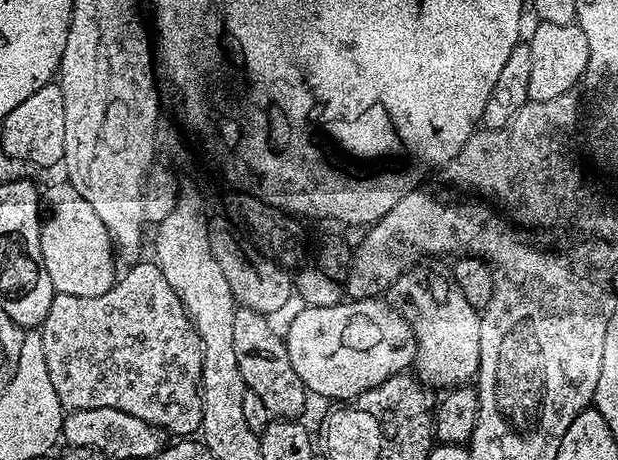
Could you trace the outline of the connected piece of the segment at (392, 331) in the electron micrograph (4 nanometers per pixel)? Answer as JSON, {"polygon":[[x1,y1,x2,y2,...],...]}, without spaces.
{"polygon":[[361,298,345,300,335,309,300,309,300,314,292,320,291,327,285,333,285,345,293,372,314,397,316,394,319,398,332,398,335,404,347,404,412,369,415,333,394,305,387,303,386,306,385,303,377,298]]}

